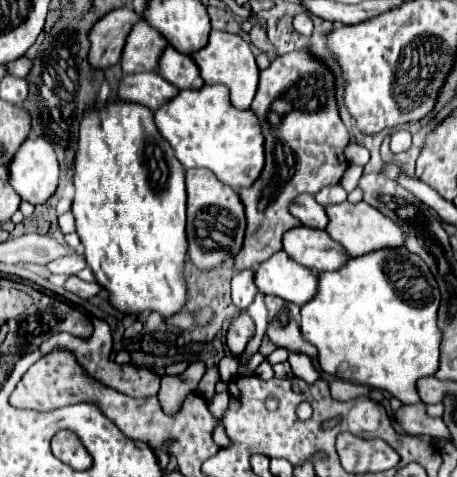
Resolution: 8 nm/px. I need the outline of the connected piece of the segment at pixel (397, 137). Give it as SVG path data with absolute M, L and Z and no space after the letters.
M397 130L391 134L391 152L403 152L411 148L411 132L409 130Z

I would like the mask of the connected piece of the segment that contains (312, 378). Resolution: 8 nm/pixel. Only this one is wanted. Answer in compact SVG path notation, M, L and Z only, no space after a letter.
M289 352L289 364L295 372L297 378L305 380L307 384L313 384L319 380L319 372L315 370L311 358L307 358L305 354L297 354L297 352Z

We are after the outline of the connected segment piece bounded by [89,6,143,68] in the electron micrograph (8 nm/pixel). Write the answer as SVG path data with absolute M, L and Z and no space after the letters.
M123 6L105 14L89 32L91 56L89 64L95 68L107 68L121 60L121 52L131 28L143 20L131 6Z

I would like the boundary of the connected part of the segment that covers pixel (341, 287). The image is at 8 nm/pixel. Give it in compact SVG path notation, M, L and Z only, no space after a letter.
M407 248L351 258L341 270L319 276L315 300L301 308L301 332L317 348L323 372L387 390L403 404L419 402L417 380L439 370L439 288L427 264Z

